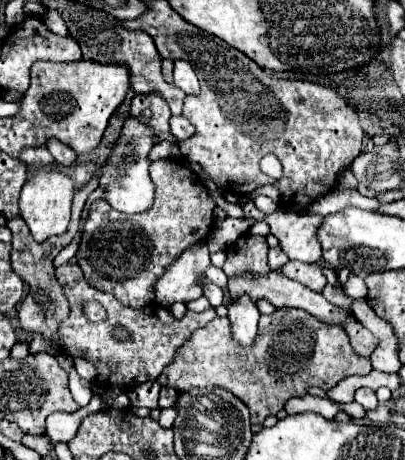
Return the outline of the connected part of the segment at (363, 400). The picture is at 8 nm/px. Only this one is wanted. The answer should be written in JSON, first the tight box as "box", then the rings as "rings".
{"box":[354,388,378,410],"rings":[[[360,388],[356,390],[356,398],[354,398],[360,406],[364,406],[366,410],[374,410],[378,406],[378,400],[376,400],[376,392],[370,390],[370,388]]]}

